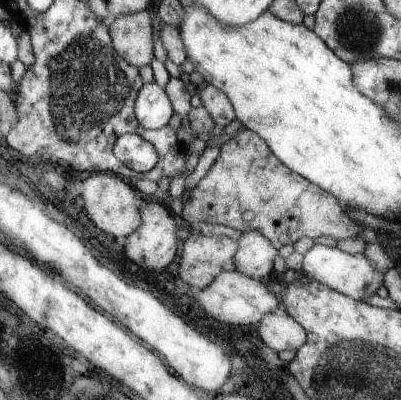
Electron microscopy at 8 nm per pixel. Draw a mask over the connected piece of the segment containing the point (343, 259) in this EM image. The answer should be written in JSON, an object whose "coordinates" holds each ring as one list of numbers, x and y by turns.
{"coordinates":[[315,244,303,256,301,270,304,276,356,301,364,301,373,296,384,282,385,274,379,272,364,254,347,254,337,247]]}

